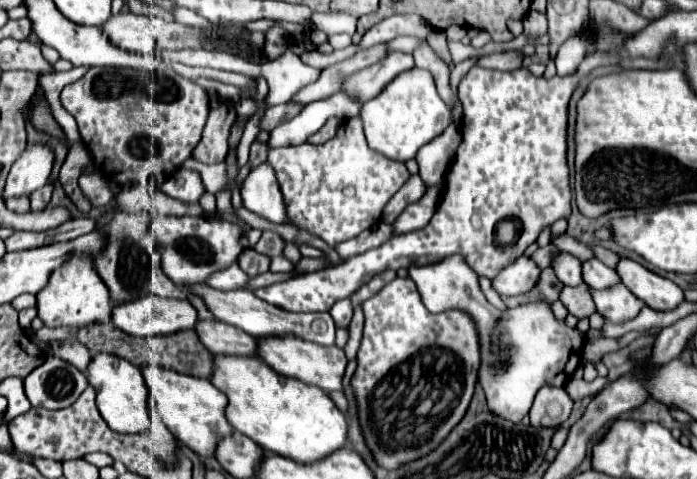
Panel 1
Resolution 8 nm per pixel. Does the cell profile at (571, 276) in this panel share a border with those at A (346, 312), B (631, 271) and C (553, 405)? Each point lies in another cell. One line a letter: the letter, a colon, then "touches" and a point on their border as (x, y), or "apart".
A: apart
B: apart
C: apart

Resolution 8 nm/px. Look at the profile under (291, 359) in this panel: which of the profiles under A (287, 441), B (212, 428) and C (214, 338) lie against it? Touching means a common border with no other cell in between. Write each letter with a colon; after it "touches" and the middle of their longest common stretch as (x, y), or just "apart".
A: touches (291, 377)
B: apart
C: touches (259, 346)

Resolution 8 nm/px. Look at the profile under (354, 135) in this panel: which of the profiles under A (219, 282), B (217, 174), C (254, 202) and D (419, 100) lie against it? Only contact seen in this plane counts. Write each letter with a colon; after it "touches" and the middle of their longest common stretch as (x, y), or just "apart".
A: apart
B: apart
C: touches (280, 190)
D: touches (373, 149)

